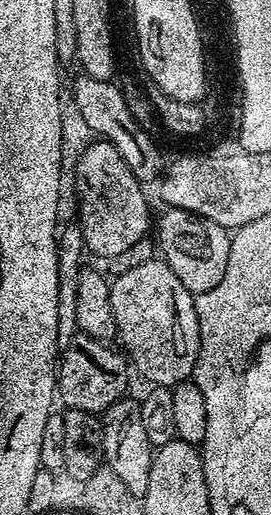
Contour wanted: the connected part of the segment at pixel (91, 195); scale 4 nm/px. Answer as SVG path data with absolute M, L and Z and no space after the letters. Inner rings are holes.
M92 140L80 154L76 162L76 198L80 201L80 219L78 225L84 232L84 245L103 260L112 259L120 252L130 248L139 238L145 237L148 230L148 202L144 199L145 187L140 179L128 167L126 160L115 147L103 140Z

